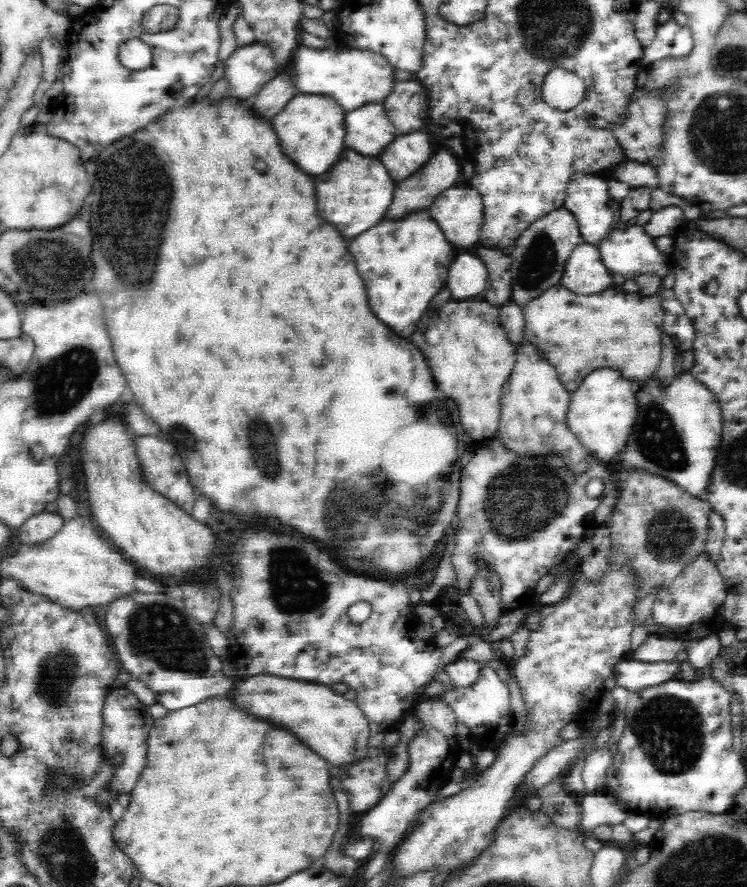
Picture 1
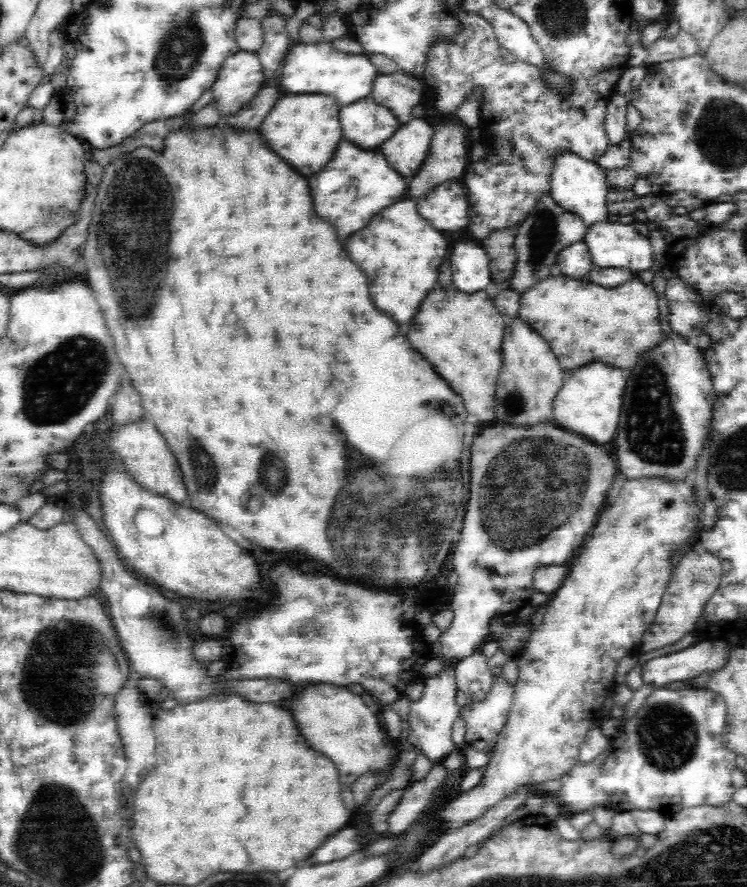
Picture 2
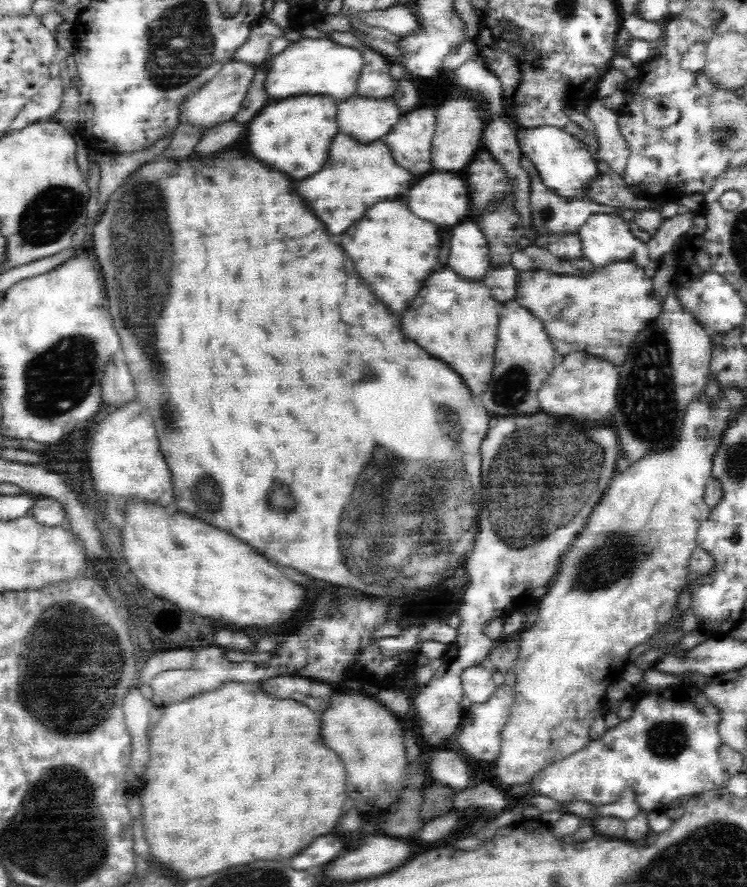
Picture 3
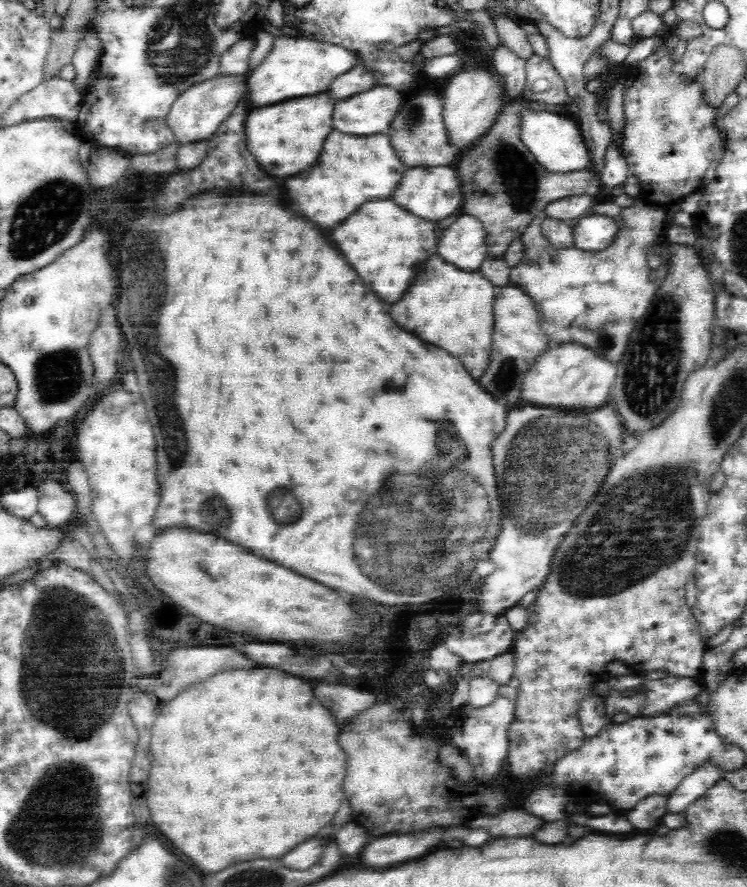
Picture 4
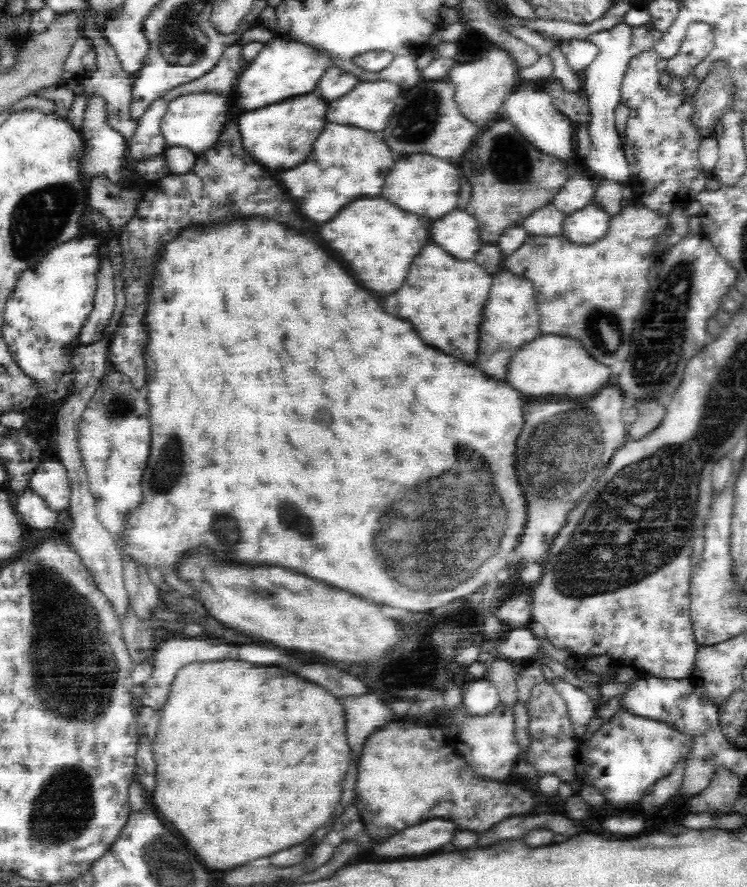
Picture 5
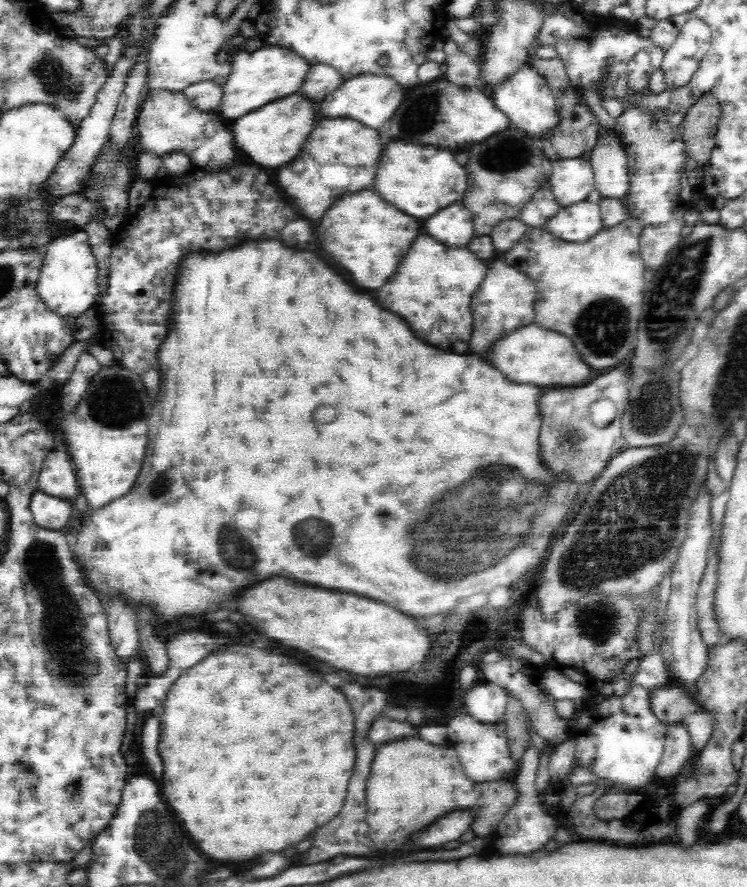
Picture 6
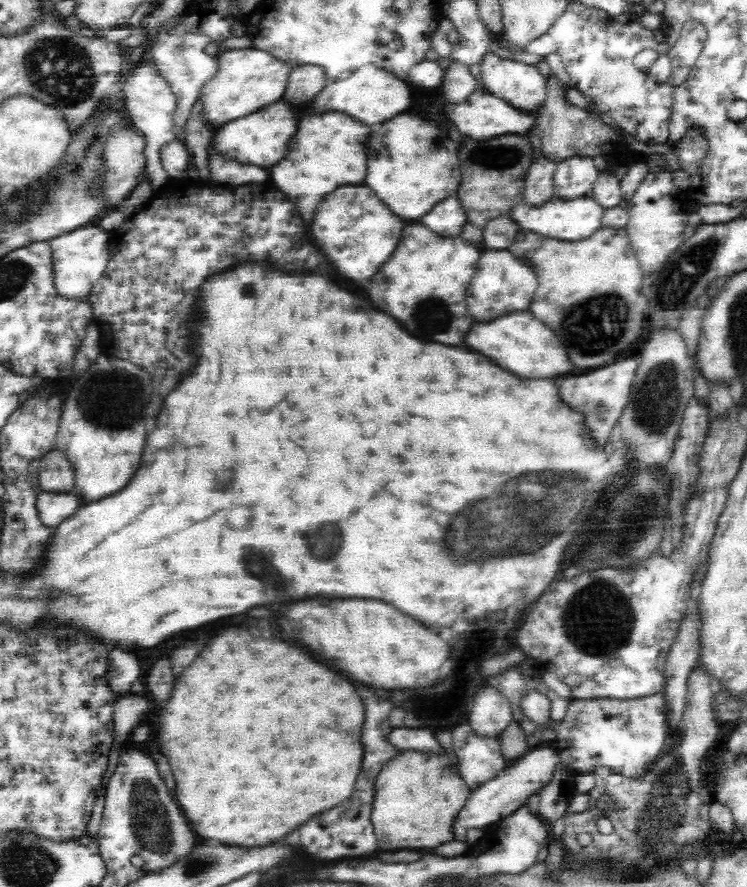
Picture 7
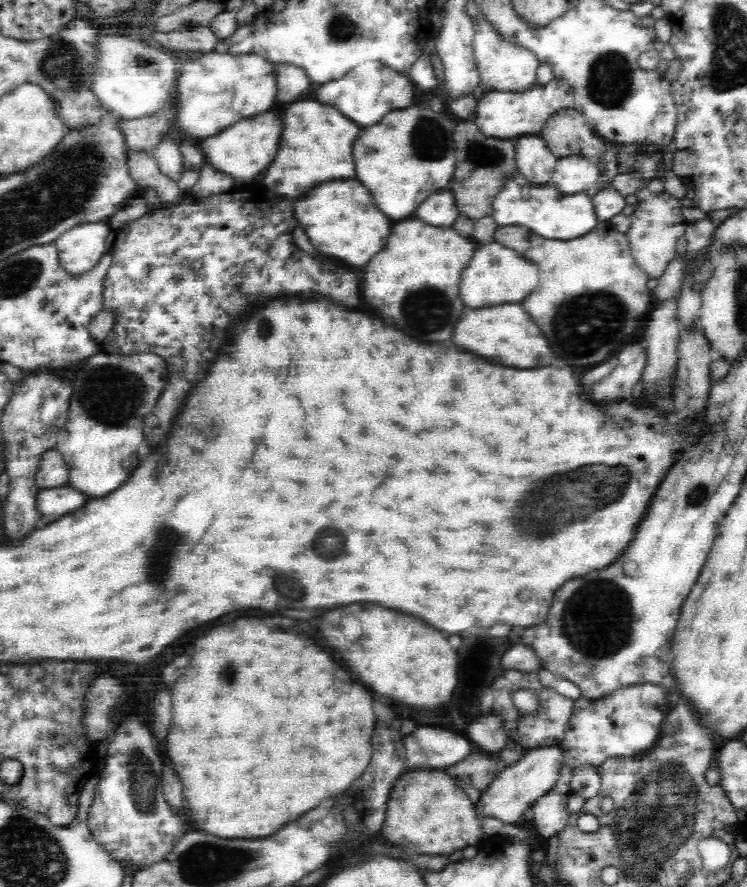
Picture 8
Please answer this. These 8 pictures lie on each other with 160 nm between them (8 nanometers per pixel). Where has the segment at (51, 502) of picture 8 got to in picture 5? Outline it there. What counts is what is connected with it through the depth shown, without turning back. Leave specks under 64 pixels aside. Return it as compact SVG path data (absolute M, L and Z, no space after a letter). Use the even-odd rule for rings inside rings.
M30 487L24 488L13 507L20 521L28 528L32 526L36 530L44 530L44 528L50 528L50 531L55 530L57 522L62 518L60 514L56 515L50 511L44 499Z

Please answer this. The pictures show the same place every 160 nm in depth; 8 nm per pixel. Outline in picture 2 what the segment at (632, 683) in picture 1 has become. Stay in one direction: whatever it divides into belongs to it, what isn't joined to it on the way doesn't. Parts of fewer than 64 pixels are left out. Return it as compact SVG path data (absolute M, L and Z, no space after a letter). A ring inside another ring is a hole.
M702 639L697 645L691 644L682 650L654 657L642 665L642 681L653 689L659 689L671 682L695 678L702 672L712 673L724 666L731 645L727 641Z

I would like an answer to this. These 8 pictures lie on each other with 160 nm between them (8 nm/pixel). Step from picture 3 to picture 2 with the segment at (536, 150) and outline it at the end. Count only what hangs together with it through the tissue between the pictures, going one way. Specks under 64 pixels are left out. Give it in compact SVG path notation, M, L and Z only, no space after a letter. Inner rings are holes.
M560 150L554 157L549 186L549 195L556 201L556 204L566 212L579 216L586 228L589 229L593 224L612 218L606 204L607 194L610 192L606 171L598 163L582 160L568 150Z

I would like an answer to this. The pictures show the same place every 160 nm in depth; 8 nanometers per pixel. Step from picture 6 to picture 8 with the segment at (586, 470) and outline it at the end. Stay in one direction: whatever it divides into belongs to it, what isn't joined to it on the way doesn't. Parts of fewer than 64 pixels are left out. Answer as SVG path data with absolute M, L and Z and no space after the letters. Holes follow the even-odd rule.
M642 342L626 345L616 356L592 368L584 376L584 384L594 398L624 398L640 383L646 362L647 352Z

